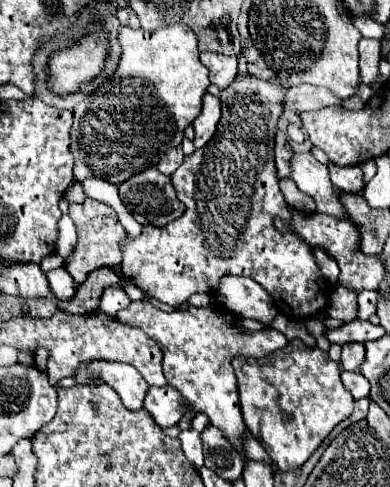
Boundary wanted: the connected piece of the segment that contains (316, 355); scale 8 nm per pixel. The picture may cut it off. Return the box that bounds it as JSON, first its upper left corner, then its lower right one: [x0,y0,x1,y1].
[233,340,353,470]

